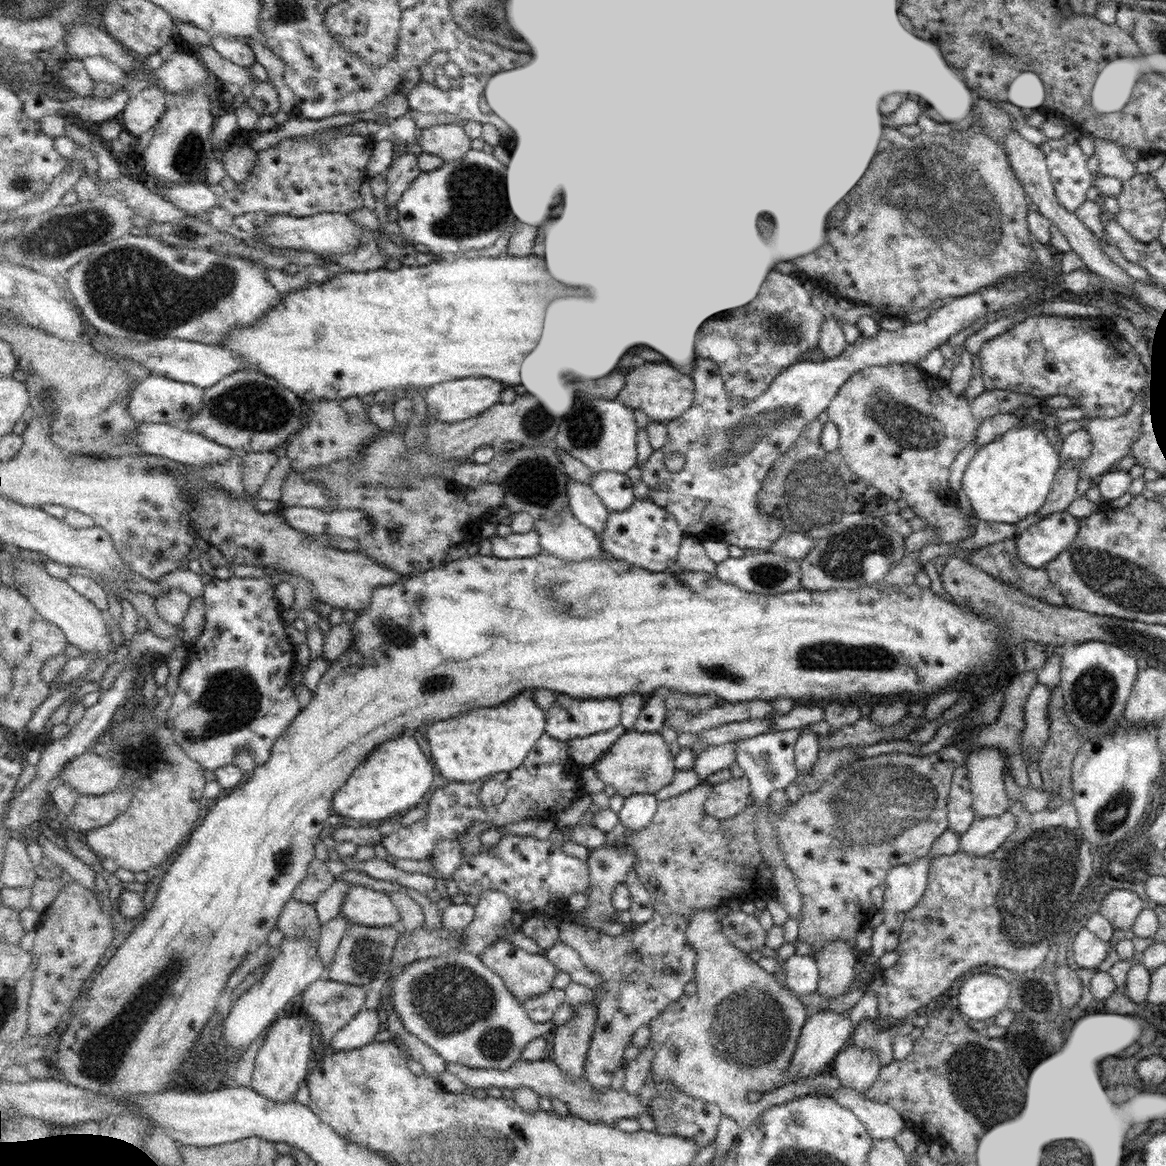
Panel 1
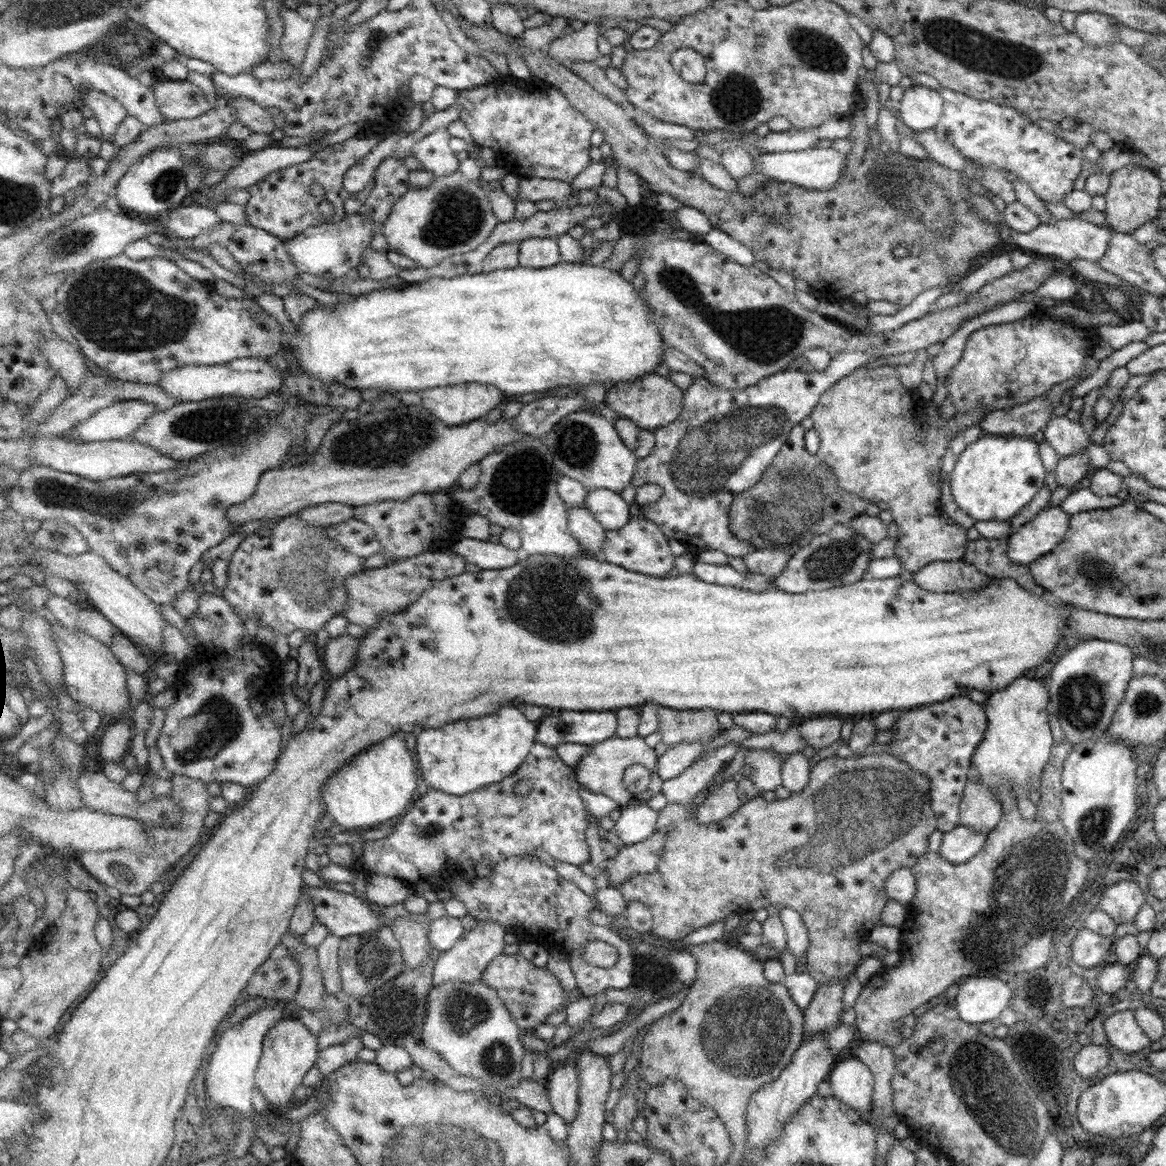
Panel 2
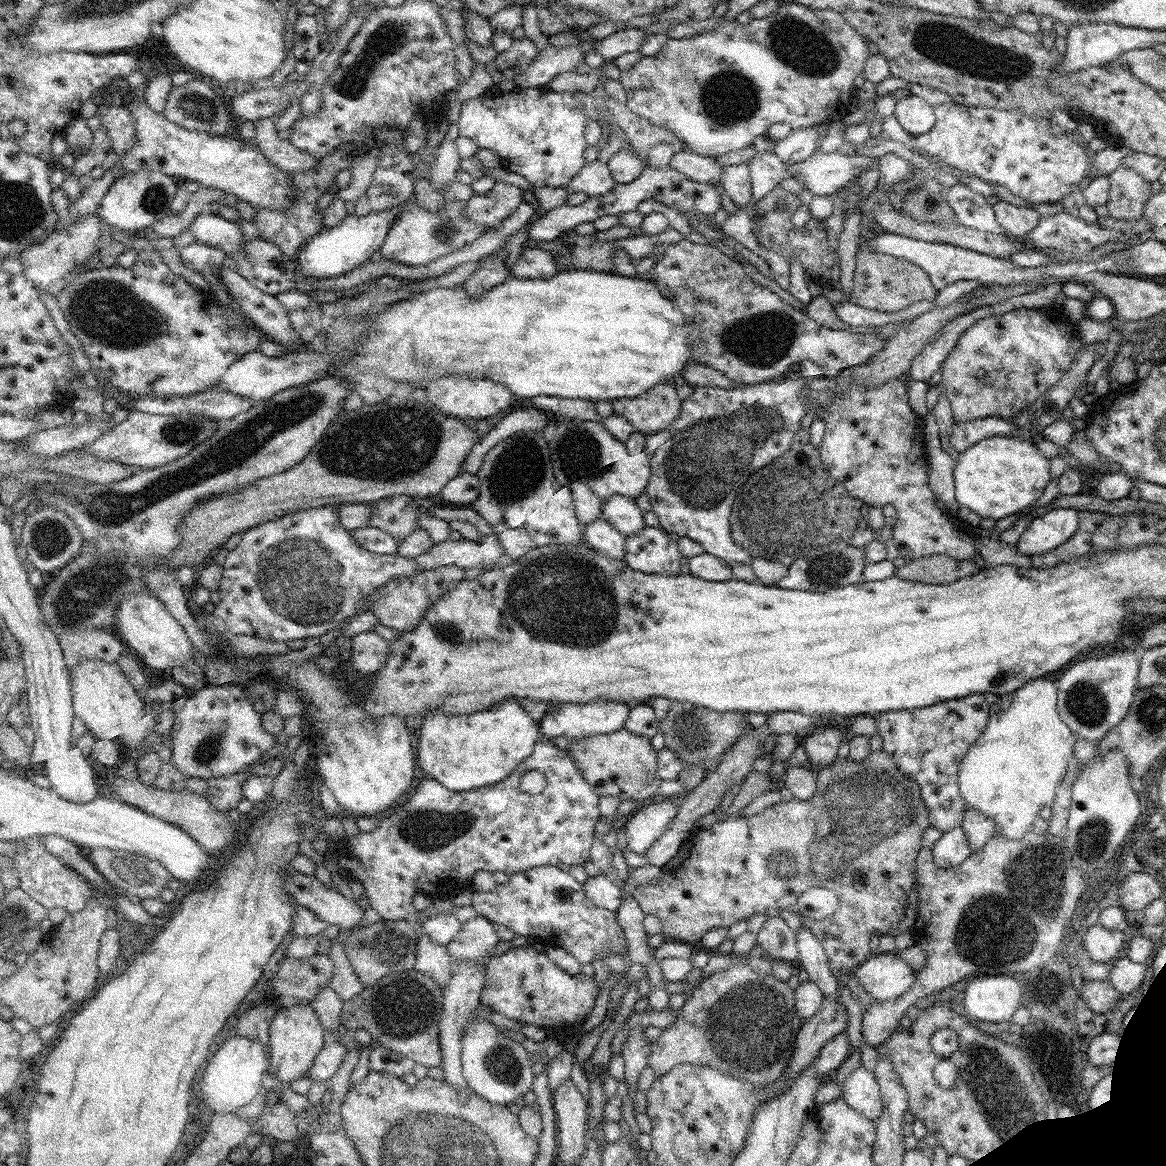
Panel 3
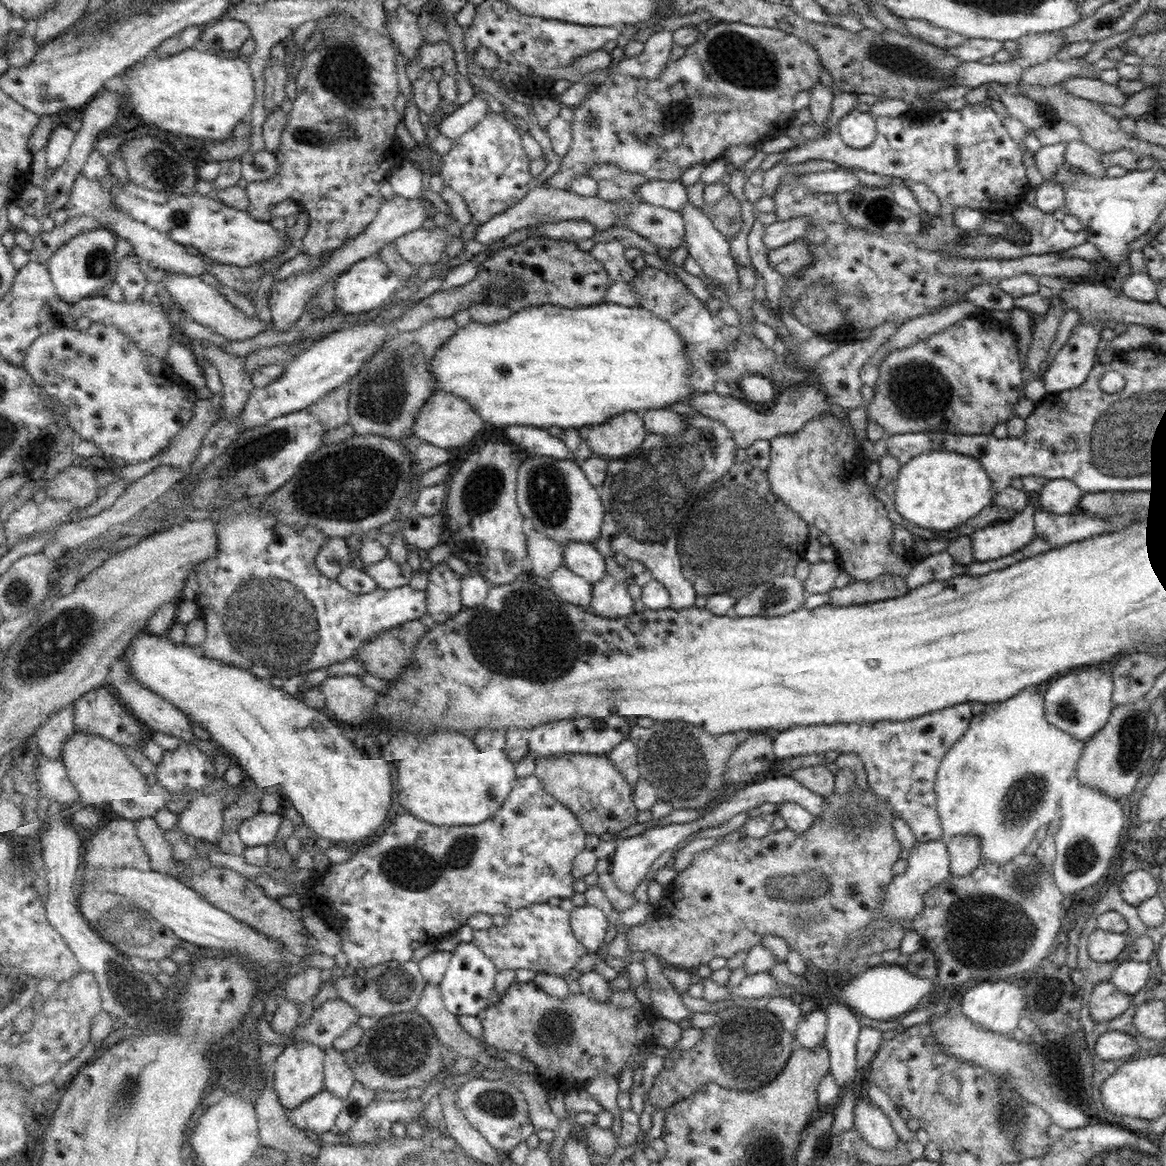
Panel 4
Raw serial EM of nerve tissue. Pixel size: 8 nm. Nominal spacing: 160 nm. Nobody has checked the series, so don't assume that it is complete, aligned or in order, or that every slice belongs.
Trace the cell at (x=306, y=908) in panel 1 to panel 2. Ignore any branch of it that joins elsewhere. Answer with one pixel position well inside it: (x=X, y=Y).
(x=311, y=996)

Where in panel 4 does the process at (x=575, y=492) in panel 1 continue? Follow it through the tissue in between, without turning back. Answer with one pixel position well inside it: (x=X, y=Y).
(x=572, y=589)

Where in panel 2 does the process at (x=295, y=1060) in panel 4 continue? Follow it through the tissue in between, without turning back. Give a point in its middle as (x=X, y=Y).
(x=291, y=1050)

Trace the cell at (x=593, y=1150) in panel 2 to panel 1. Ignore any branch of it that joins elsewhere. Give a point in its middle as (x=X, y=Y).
(x=644, y=972)

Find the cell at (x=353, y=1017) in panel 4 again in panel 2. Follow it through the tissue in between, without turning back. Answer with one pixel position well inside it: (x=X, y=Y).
(x=279, y=979)

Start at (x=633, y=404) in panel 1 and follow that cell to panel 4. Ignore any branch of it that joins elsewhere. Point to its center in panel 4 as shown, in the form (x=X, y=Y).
(x=620, y=437)

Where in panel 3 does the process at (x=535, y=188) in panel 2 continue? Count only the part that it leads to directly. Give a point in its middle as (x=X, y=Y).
(x=488, y=209)

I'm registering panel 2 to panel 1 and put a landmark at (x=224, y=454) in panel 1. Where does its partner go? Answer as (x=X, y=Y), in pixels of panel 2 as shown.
(x=210, y=471)

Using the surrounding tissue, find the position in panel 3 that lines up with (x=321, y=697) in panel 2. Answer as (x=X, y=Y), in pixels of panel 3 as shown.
(x=328, y=694)

